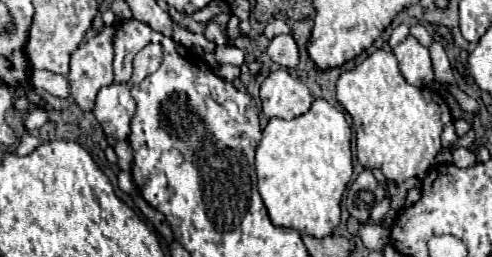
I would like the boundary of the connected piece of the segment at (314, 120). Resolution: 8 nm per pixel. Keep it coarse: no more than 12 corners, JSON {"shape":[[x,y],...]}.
{"shape":[[344,113],[270,119],[258,191],[276,227],[330,237],[352,179]]}

